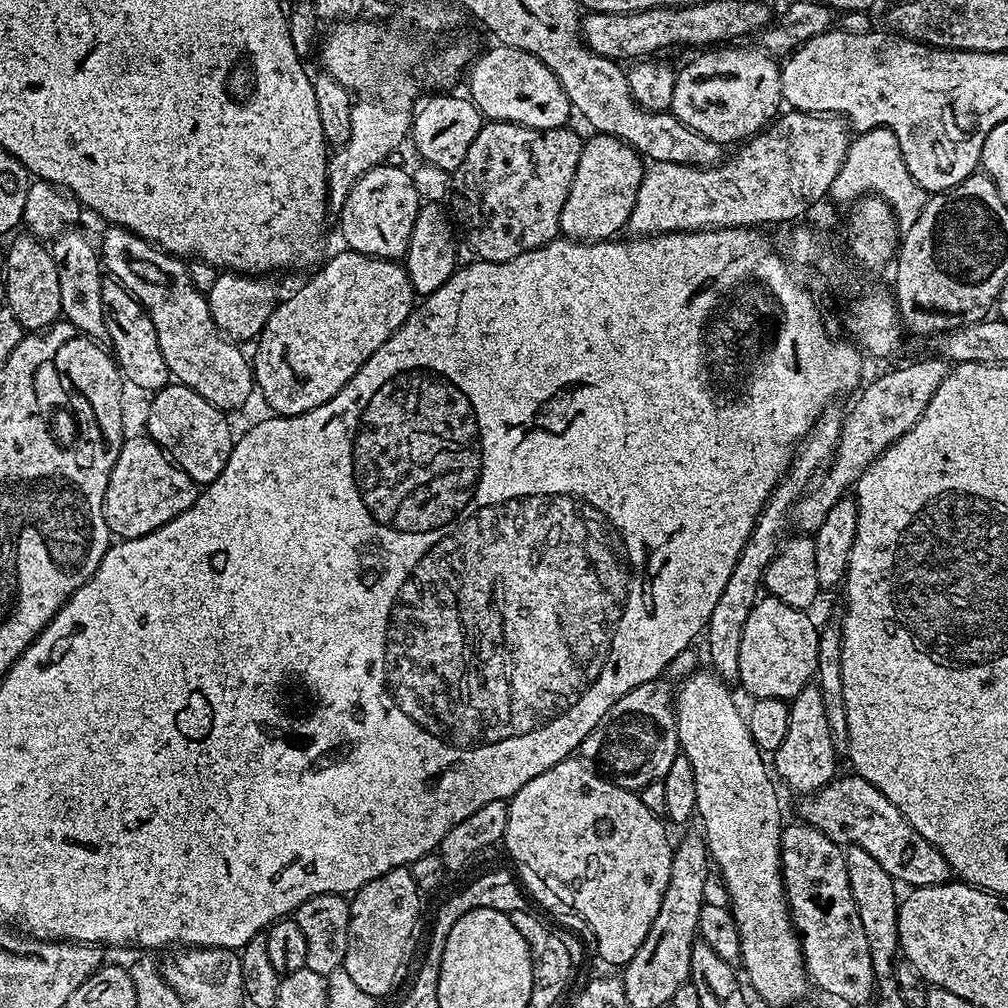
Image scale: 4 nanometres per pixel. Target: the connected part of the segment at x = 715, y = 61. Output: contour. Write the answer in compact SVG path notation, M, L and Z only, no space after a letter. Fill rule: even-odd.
M720 46L715 50L701 51L697 60L690 61L684 69L681 67L676 73L674 98L670 109L672 115L678 117L683 124L689 124L698 134L706 134L706 138L725 146L732 146L755 136L761 128L772 123L778 112L776 107L781 107L782 104L781 65L759 47L740 47L744 46Z

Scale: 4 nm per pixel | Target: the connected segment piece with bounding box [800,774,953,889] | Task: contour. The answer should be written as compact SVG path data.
M855 774L847 775L834 778L825 788L819 788L817 792L811 793L805 799L808 801L800 808L801 814L804 815L801 816L803 823L812 824L818 830L822 830L826 838L830 838L838 845L866 850L866 854L872 855L880 863L882 870L886 870L886 874L890 874L892 879L901 885L908 884L909 889L949 883L953 871L946 862L946 858L942 858L940 851L930 846L930 842L926 842L926 838L922 838L922 834L918 834L918 830L910 826L910 822L906 822L898 806L894 806L894 802L890 802L886 794L882 794L882 790L878 790L870 782L866 782Z

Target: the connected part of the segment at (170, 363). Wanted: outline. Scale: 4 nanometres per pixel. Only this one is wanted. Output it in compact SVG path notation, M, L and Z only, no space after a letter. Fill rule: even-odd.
M115 226L105 227L104 237L98 240L98 252L102 257L102 268L111 279L118 283L150 314L150 322L154 322L154 330L158 334L158 346L162 346L162 358L166 358L169 373L179 383L185 384L190 390L202 394L206 402L219 408L225 414L232 414L235 408L240 408L251 396L254 396L254 377L249 357L239 343L226 339L214 326L214 318L210 318L210 306L207 295L199 292L190 282L188 264L179 256L171 256L161 248L135 236L130 230Z

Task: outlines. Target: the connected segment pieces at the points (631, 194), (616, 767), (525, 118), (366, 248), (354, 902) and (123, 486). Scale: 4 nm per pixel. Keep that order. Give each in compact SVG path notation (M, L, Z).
M616 136L589 137L584 140L582 158L578 158L578 170L560 215L560 236L577 242L611 240L627 229L634 198L646 171L645 161L632 145Z
M664 678L651 680L622 694L622 698L595 722L594 730L590 730L580 744L579 755L620 788L639 790L647 784L659 784L674 758L681 755L674 688Z
M505 44L491 47L477 60L475 57L466 72L467 95L480 111L481 117L538 130L565 127L569 123L568 115L571 117L574 109L555 74L537 56L526 50Z
M385 162L379 168L372 168L350 190L342 210L338 213L340 220L340 232L344 235L344 240L349 249L354 252L361 252L363 256L376 256L380 260L399 261L407 254L410 246L411 230L414 225L415 215L418 214L422 201L420 195L416 193L416 187L412 181L411 171L403 172L400 168L395 168L392 162Z
M407 867L395 868L362 886L350 900L348 949L342 969L361 990L380 998L396 988L412 956L412 935L420 924L422 893Z
M147 434L129 435L108 475L102 514L113 537L142 538L196 505L198 485Z

